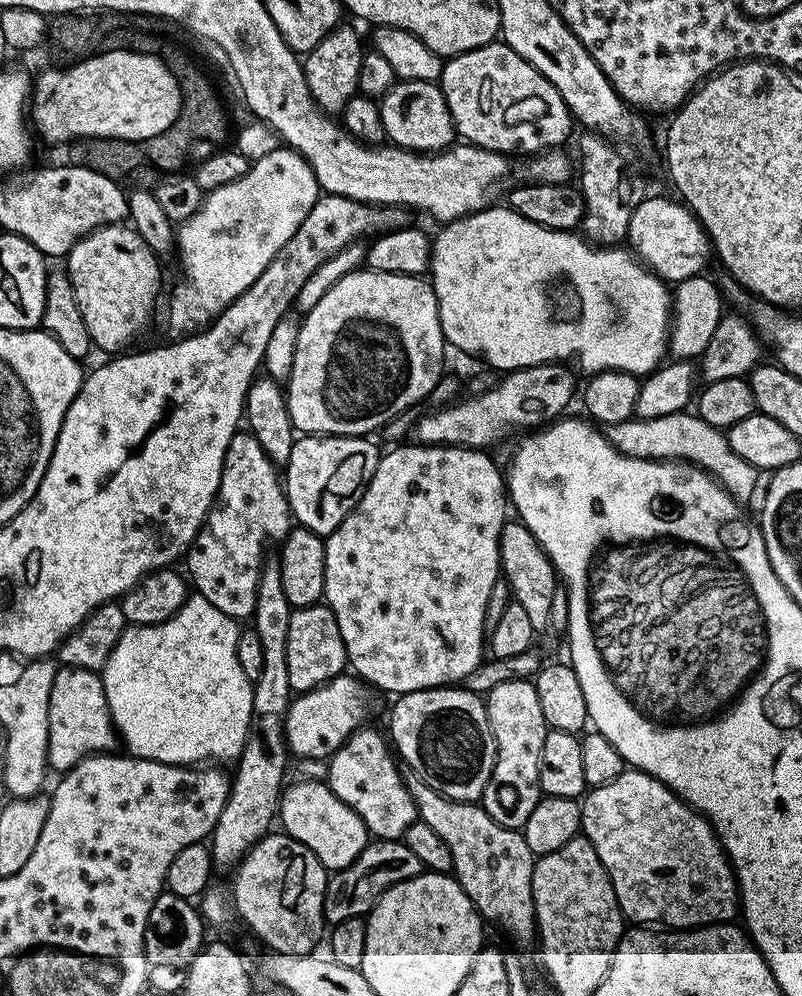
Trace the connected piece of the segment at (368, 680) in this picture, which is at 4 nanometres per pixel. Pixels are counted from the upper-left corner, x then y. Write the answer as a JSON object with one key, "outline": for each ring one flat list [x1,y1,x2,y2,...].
{"outline":[[404,442,389,448,392,449,389,452,385,451,377,462,374,474,356,507,325,539,324,600,338,622,338,630,346,646,351,671,373,689,381,688,384,692,392,692,391,694,403,694,417,692,423,688,442,688,463,682,485,659,486,629,483,626,483,619,486,618,487,600,490,598,491,590,502,576,500,535,502,526,506,523,506,515,504,516,506,476,502,468,488,457,489,453,479,448,415,442]]}

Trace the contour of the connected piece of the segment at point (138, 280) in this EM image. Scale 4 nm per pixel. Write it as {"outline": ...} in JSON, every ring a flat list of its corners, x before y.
{"outline":[[124,222,94,229,69,250,66,271,74,286,74,298,78,298,78,310,82,310,86,330,90,330,90,338,97,349,112,352,108,354,119,353,129,347,127,344,139,332,147,330,152,320,152,311,156,308,156,299,160,296,159,262,158,256,142,240,136,229]]}

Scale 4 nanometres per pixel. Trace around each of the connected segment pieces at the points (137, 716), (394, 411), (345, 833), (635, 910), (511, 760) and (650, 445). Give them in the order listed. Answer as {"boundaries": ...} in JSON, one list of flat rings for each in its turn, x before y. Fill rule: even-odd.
{"boundaries":[[[199,594,189,595,188,600,170,618,161,624,154,626,129,626,118,638,118,646,110,654,110,658,104,663,102,679,106,690,106,702,112,715,112,722,116,725,116,731,122,737,122,744,125,744,127,751,133,756,139,756,142,760,157,760,163,764,182,764,185,766,196,766,201,762,220,762,216,760,235,761,244,748,248,737,248,728,252,725,252,685,253,681,242,674,242,666,238,666,238,638,242,628,237,621,232,620,218,606,210,606,206,598]],[[357,270,346,274,337,284,330,286,318,302,318,306,307,309,306,315,300,320,300,333,296,339,294,350,294,366,286,381,286,397,289,418,295,431,300,434,315,434,318,436,362,436,367,437,368,432,383,429,389,420,399,416,401,412,415,409,419,400,427,401,431,397,434,386,440,380,444,368,444,348,446,341,444,331,440,325,440,311,436,295,431,283,420,276,407,276,406,274,386,274,385,272,370,272]],[[300,778,297,784,289,783,283,789,278,809,279,823,284,823,283,831,293,836,302,846,306,846,320,860,320,865,326,870,339,870,350,866,358,854,362,854,364,847,370,842,370,833,364,824,364,819,346,802,342,802,328,789,327,783,320,778]],[[626,770,613,784,591,789,583,797,580,822,583,835,592,841,598,858,608,872,616,892,616,903,629,921,668,920,676,915,692,916,696,908,701,908,706,915,712,916,708,918,716,922,733,919,732,911,735,913,738,908,736,877,720,841,716,839,716,833,701,813,685,804,658,778,639,770],[655,876,660,876,660,884,664,888,657,890,656,909,652,909,648,908,648,880]],[[517,679,502,682,486,694,486,707,490,730,496,743,496,761,490,774,490,782,486,782,486,790,482,797,482,807,494,822,507,828,523,829,526,818,530,818,530,810,538,806,542,798,540,790,540,763,542,762,542,746,546,742,546,734,550,731,546,718,542,718,542,706,538,702,538,690,531,679]],[[688,410,666,414,662,418,623,420,607,425,606,435,608,441,627,456,643,460,683,460,695,464,715,478,734,499,741,502,747,502,750,498,760,472,760,469,746,462,746,458,730,450,728,437,721,429,710,426,700,415]]]}

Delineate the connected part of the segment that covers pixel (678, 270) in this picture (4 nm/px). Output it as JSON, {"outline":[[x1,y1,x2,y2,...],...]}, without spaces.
{"outline":[[649,195,630,218,627,243,631,251,665,282,679,282,705,271,710,256,710,241,692,209,679,199]]}

